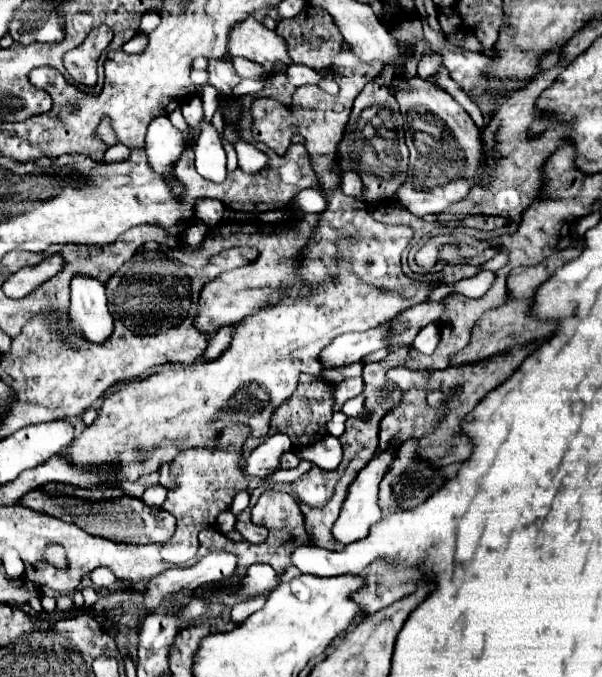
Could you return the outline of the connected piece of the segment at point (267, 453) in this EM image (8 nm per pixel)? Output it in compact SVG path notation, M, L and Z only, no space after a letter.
M274 434L270 436L248 458L248 464L246 464L248 474L258 476L262 480L270 478L276 470L280 470L280 458L288 450L292 450L292 442L290 442L287 434Z

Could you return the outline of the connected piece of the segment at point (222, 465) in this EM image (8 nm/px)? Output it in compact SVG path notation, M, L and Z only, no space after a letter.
M230 424L222 428L222 436L218 436L218 448L192 448L186 452L180 452L176 460L170 464L170 472L174 474L178 488L168 492L166 502L162 508L168 508L170 514L180 518L190 518L194 522L206 522L214 524L216 516L222 510L228 510L232 504L232 498L248 490L248 476L242 470L242 444L252 436L250 428L246 424Z

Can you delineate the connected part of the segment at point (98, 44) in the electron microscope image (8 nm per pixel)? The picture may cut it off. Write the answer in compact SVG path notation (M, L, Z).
M98 26L86 36L86 40L80 46L76 46L64 56L64 68L68 70L76 84L84 86L96 84L96 64L102 50L110 44L110 40L112 30L108 26Z

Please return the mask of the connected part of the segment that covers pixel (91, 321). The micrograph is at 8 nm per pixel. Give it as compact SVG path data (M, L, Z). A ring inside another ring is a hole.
M76 274L72 278L70 316L74 318L76 328L92 342L104 342L112 334L112 316L100 280L86 274Z

